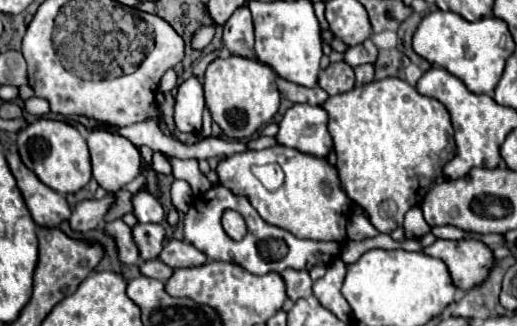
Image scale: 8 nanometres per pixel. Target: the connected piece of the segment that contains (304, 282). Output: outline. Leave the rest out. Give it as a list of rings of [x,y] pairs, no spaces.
[[[284,270],[282,280],[286,282],[286,294],[292,302],[312,296],[312,280],[304,270]]]

